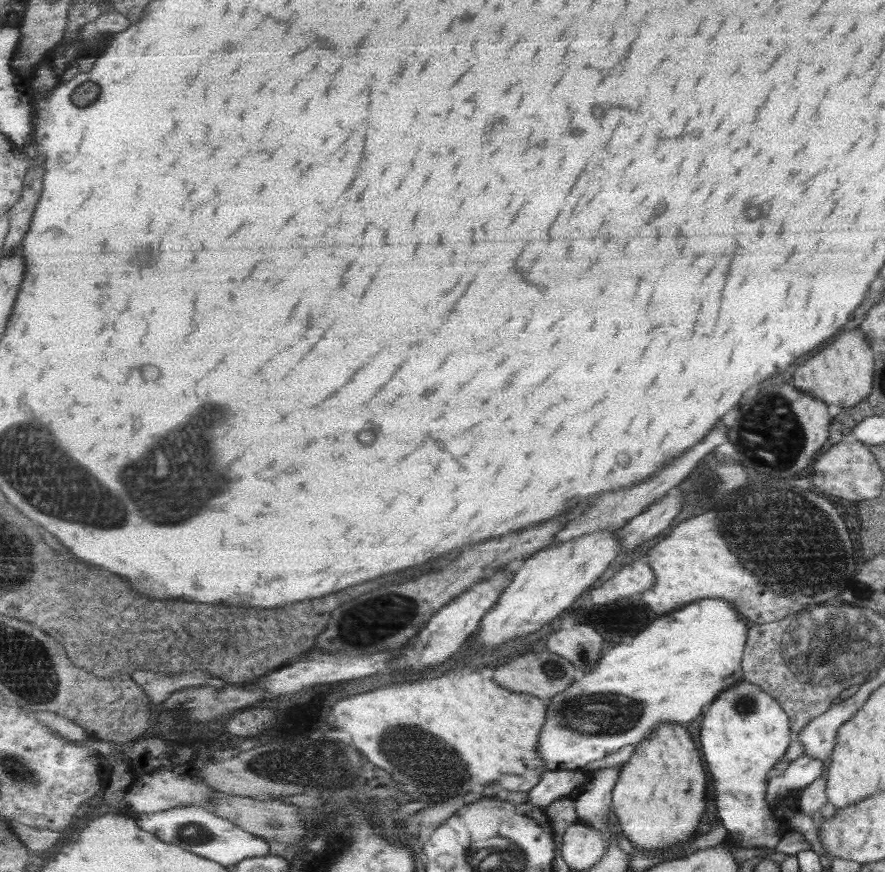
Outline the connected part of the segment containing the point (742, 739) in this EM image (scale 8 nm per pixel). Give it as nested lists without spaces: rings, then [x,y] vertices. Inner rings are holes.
[[[742,679],[717,694],[717,700],[709,706],[701,722],[701,750],[705,750],[705,762],[709,762],[709,774],[715,788],[715,806],[721,826],[726,828],[729,840],[741,848],[774,848],[785,831],[775,821],[775,815],[765,800],[765,782],[767,772],[783,758],[792,734],[788,727],[788,718],[778,705],[759,686]]]

